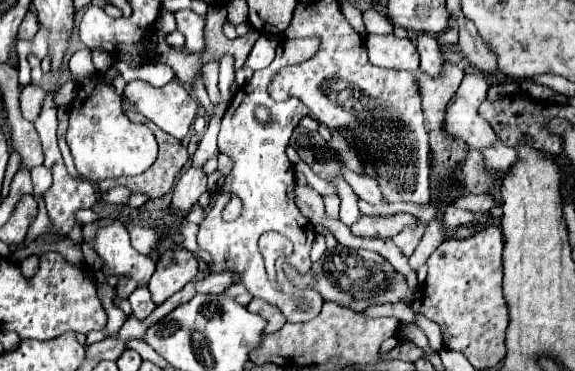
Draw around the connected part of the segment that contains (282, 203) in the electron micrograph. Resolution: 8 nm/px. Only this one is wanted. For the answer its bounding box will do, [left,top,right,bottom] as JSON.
[198,38,324,322]

